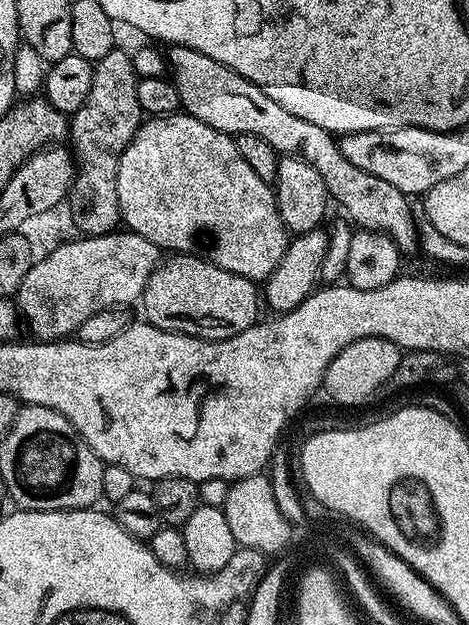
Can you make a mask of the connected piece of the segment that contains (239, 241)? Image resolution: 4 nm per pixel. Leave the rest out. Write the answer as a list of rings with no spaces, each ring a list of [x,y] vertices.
[[[183,112],[152,116],[141,121],[139,128],[136,130],[136,135],[130,140],[130,144],[122,152],[122,156],[118,160],[116,191],[118,192],[121,223],[132,233],[138,236],[146,236],[146,240],[150,240],[164,252],[180,251],[186,254],[206,256],[208,261],[214,263],[218,268],[226,268],[226,272],[241,274],[244,278],[253,280],[268,278],[270,272],[274,272],[274,268],[278,268],[278,260],[282,260],[290,241],[289,231],[285,230],[284,221],[276,207],[276,196],[273,187],[269,183],[258,180],[258,176],[250,168],[250,164],[246,164],[246,160],[242,160],[242,155],[238,153],[236,147],[235,137],[218,132],[214,128],[210,128],[210,124],[202,124],[202,120]]]

